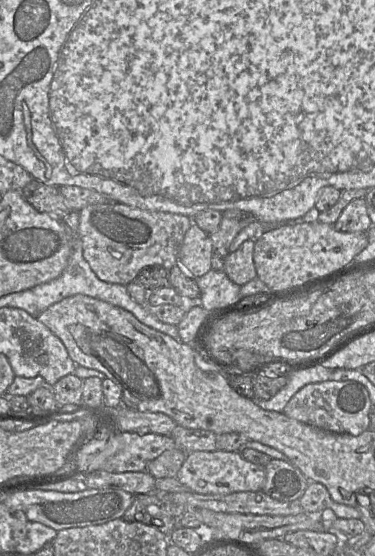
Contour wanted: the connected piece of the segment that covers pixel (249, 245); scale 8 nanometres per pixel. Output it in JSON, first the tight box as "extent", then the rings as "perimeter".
{"extent":[223,239,257,286],"perimeter":[[[248,239],[244,241],[236,251],[228,253],[228,255],[224,258],[223,271],[239,286],[242,286],[257,277],[257,271],[254,263],[254,247],[255,239]]]}

